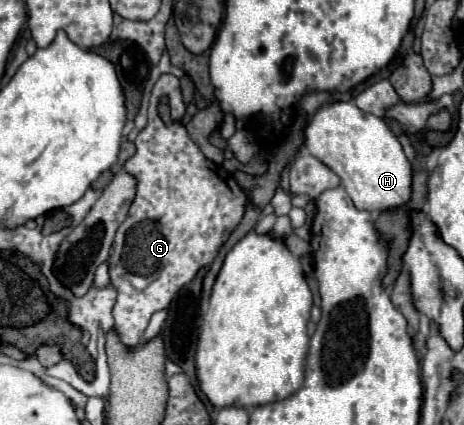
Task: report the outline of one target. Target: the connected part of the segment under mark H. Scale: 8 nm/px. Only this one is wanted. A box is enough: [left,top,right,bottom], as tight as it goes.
[303,101,411,211]

